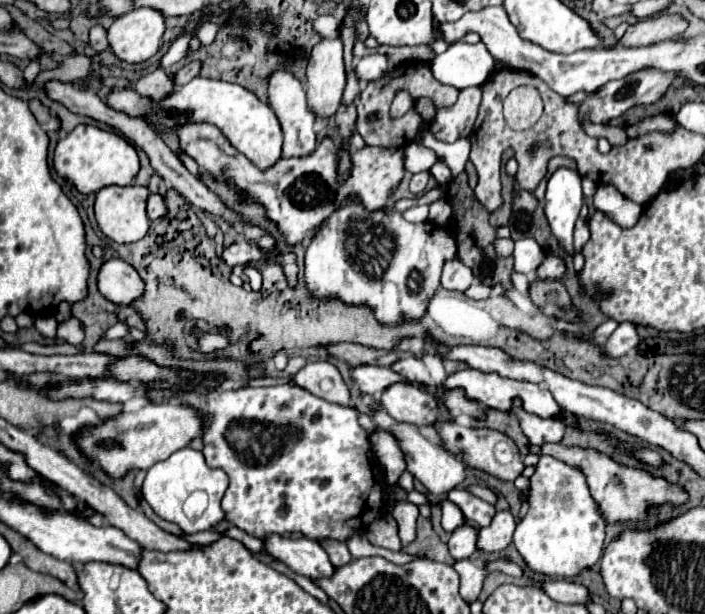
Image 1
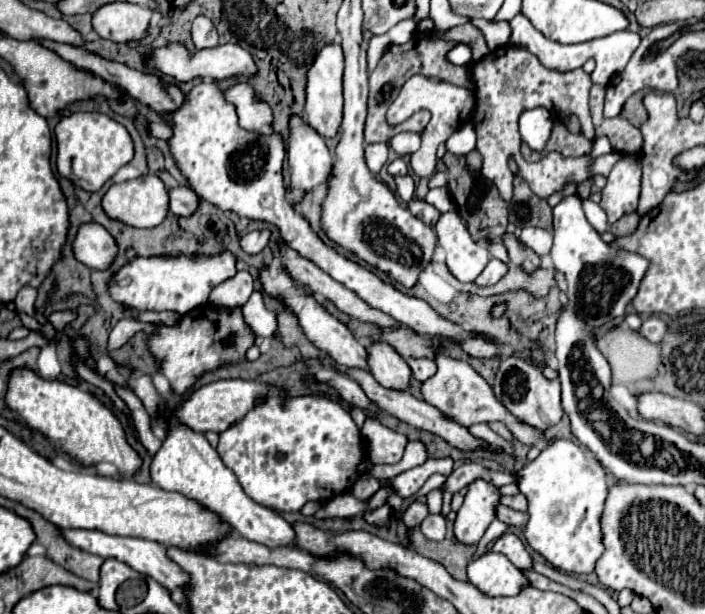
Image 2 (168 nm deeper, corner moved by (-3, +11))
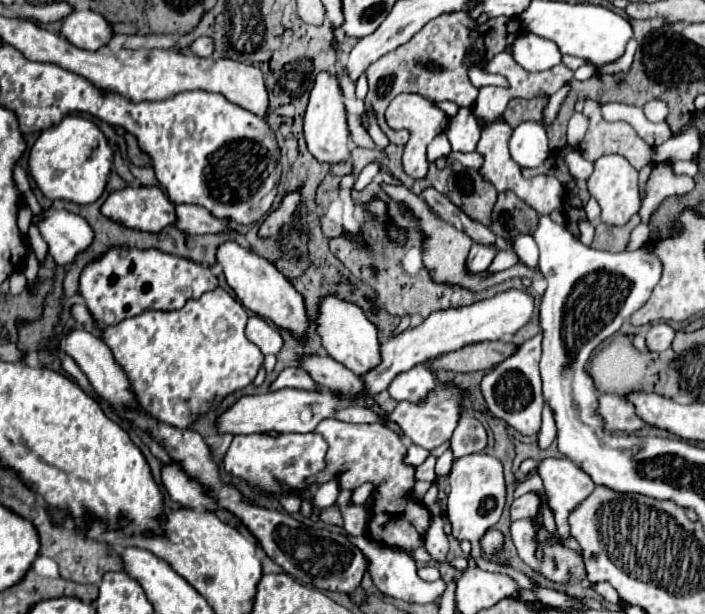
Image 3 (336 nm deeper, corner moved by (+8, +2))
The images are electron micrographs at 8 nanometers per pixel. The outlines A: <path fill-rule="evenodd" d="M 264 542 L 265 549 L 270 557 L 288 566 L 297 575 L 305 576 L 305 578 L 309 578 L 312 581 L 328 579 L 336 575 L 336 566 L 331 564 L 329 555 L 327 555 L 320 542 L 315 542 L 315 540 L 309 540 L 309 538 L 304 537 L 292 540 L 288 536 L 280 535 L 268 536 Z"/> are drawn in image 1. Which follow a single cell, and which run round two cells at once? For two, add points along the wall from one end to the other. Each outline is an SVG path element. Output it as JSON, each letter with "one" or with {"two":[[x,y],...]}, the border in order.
{"A":"one"}

